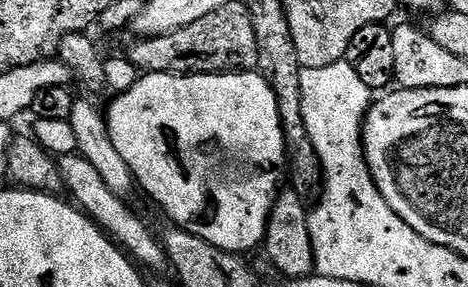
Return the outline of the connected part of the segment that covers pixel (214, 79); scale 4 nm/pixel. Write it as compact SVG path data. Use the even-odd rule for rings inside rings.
M260 71L194 74L191 76L183 76L172 72L151 72L142 75L135 82L135 86L131 86L131 90L117 92L114 97L109 112L107 108L109 134L111 142L115 144L115 150L119 150L119 158L123 158L123 162L127 162L127 166L131 166L136 187L138 189L142 188L173 219L170 221L176 227L211 242L211 246L219 246L219 250L234 254L246 254L245 252L251 251L256 244L258 247L265 239L265 227L269 221L279 185L282 183L282 181L280 182L281 175L286 175L287 172L285 139L283 138L283 126L279 118L279 106L271 86L261 76Z

